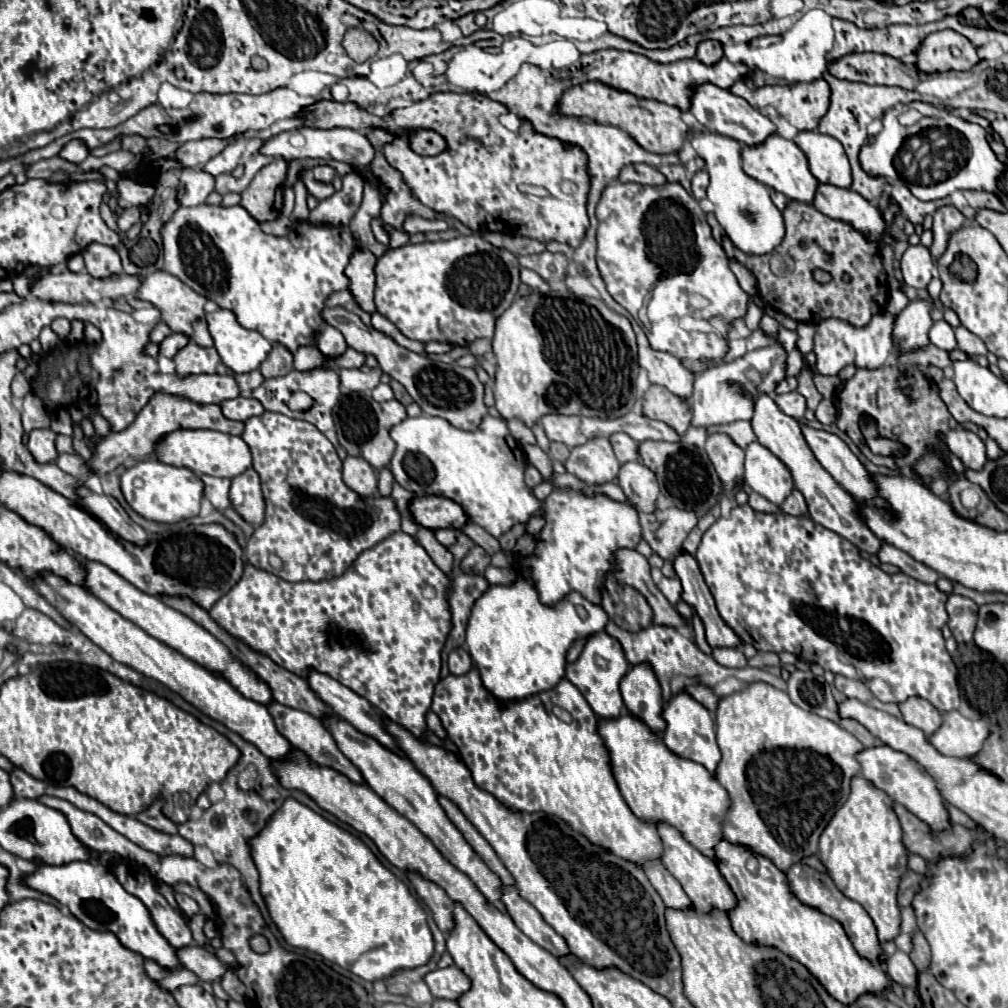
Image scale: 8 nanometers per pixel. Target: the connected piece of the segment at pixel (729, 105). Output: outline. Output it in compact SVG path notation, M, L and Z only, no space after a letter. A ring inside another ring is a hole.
M710 83L706 87L698 87L698 91L694 93L690 113L704 125L706 131L726 135L730 139L740 141L746 147L762 145L772 133L776 133L776 125L758 109L754 109L748 101L744 101L742 97L736 97L730 91L722 91L720 87L714 87Z

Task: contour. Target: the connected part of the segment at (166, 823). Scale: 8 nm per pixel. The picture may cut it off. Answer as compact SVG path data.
M152 805L152 807L148 807L146 811L138 813L136 819L138 819L140 823L146 823L148 827L152 827L152 829L156 829L156 831L162 831L162 833L168 833L168 835L176 835L176 833L178 833L178 825L174 825L170 819L166 819L166 817L162 815L162 811L160 811L158 805Z

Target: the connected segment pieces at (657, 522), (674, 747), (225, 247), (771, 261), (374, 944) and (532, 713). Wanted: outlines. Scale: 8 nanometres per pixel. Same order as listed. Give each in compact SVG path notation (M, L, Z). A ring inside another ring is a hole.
M676 507L656 511L656 513L640 513L642 537L646 537L648 545L662 557L674 557L692 527L696 527L698 519L692 511L678 511Z
M678 693L678 695L674 695L674 697L670 699L668 707L662 711L662 717L664 717L664 721L666 721L666 731L662 733L664 745L666 745L674 755L704 765L704 767L710 771L710 775L716 777L716 767L718 767L722 755L720 755L718 743L716 743L714 719L712 719L712 715L706 711L706 707L702 707L698 701L690 699L690 695Z
M198 205L198 207L178 207L178 211L174 213L174 219L170 219L170 223L166 223L166 227L162 229L162 239L164 239L164 271L172 273L174 277L178 277L182 283L186 283L190 289L194 289L198 295L202 295L208 301L214 301L220 309L228 309L238 317L238 323L246 329L258 331L262 333L270 343L278 343L282 347L286 347L288 351L296 351L298 347L314 347L316 339L314 333L318 335L322 331L322 327L326 325L326 321L322 319L322 311L326 309L326 299L334 293L334 291L342 291L348 289L350 279L344 275L344 269L348 265L348 259L352 255L352 247L354 247L354 239L348 227L322 227L322 225L312 225L310 221L302 223L302 235L298 235L296 231L292 231L286 237L274 237L274 235L266 235L260 231L258 221L254 221L248 211L240 205L234 207L212 207L212 205Z
M790 203L782 213L786 223L784 241L770 255L746 255L726 239L724 231L716 235L730 259L736 259L752 271L758 281L758 293L762 301L782 311L798 323L820 323L824 319L840 319L854 327L866 327L880 309L888 303L888 279L882 267L878 249L882 243L866 243L858 231L848 223L838 223L808 203ZM814 269L828 271L832 281L818 285L812 277ZM842 273L850 273L852 281L844 283Z
M286 799L260 835L250 841L250 847L260 873L260 893L288 945L322 955L370 983L388 979L394 971L416 969L430 961L434 939L424 909L408 887L356 835L326 821L296 799Z
M472 669L472 671L468 671L466 675L450 675L450 677L438 681L438 687L436 687L436 691L434 691L432 711L440 717L440 721L442 721L444 729L446 729L450 741L458 747L458 751L460 751L460 755L462 755L462 759L464 759L464 765L466 765L466 767L470 769L470 773L472 773L474 783L476 783L480 789L484 789L484 791L488 791L490 795L494 795L494 797L496 797L504 807L508 807L510 811L514 811L514 813L534 813L534 811L542 811L542 813L546 813L546 815L554 815L554 817L558 817L558 819L566 821L576 833L584 835L592 845L598 845L598 847L610 851L612 855L616 855L616 857L620 857L620 859L626 859L626 861L630 861L630 863L634 863L634 865L638 865L638 867L642 867L642 865L648 863L648 861L658 861L658 859L662 859L664 847L662 847L662 839L660 839L656 827L650 827L648 823L642 823L642 821L630 811L628 803L624 801L624 797L622 797L622 793L620 793L620 787L618 787L616 777L614 777L614 773L612 773L610 753L608 753L608 749L606 749L606 745L604 745L604 739L602 739L600 733L598 733L598 717L594 715L594 711L590 709L590 705L586 703L586 699L582 699L580 691L578 691L572 683L566 683L566 679L562 679L554 689L544 691L544 693L538 693L538 695L532 695L530 699L524 699L522 703L510 703L510 707L498 707L498 703L494 703L494 699L490 699L490 695L486 695L486 691L482 691L482 681L478 679L478 671ZM554 707L566 709L566 711L570 713L570 719L572 719L572 721L570 721L570 723L564 723L558 715L552 713Z

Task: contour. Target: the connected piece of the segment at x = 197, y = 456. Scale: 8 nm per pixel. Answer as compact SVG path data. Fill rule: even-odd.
M174 431L162 439L156 447L156 455L162 463L174 465L174 467L186 467L190 471L214 475L214 477L228 477L234 479L248 467L252 467L250 459L250 447L240 437L220 433L220 431Z

